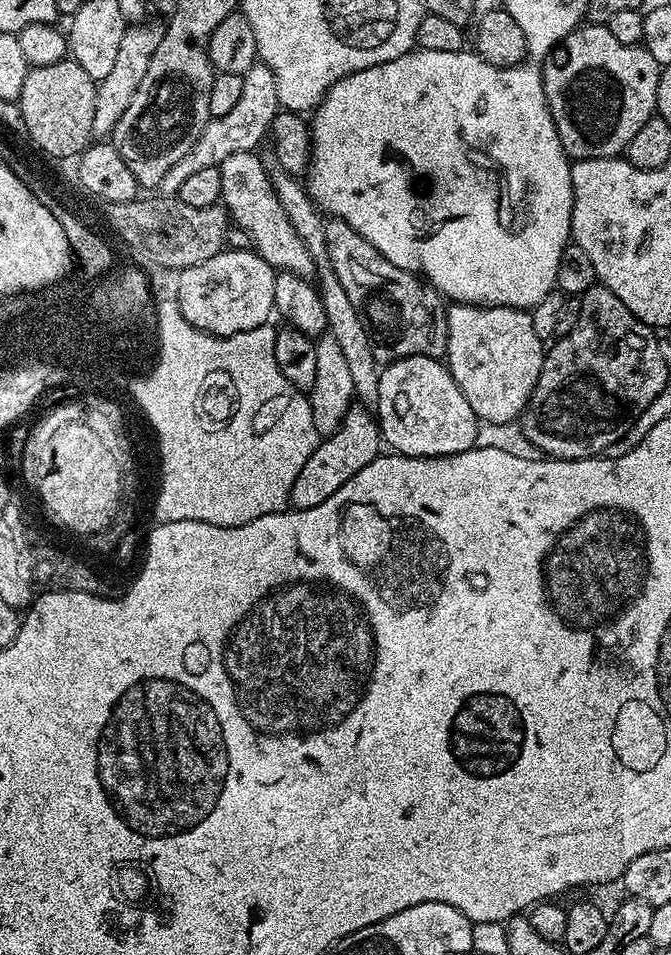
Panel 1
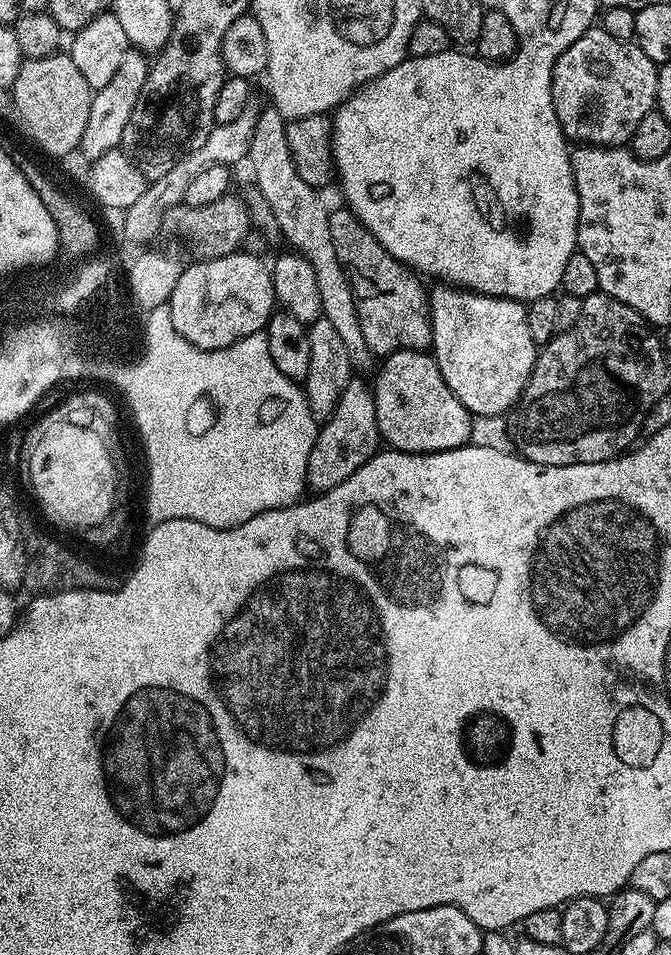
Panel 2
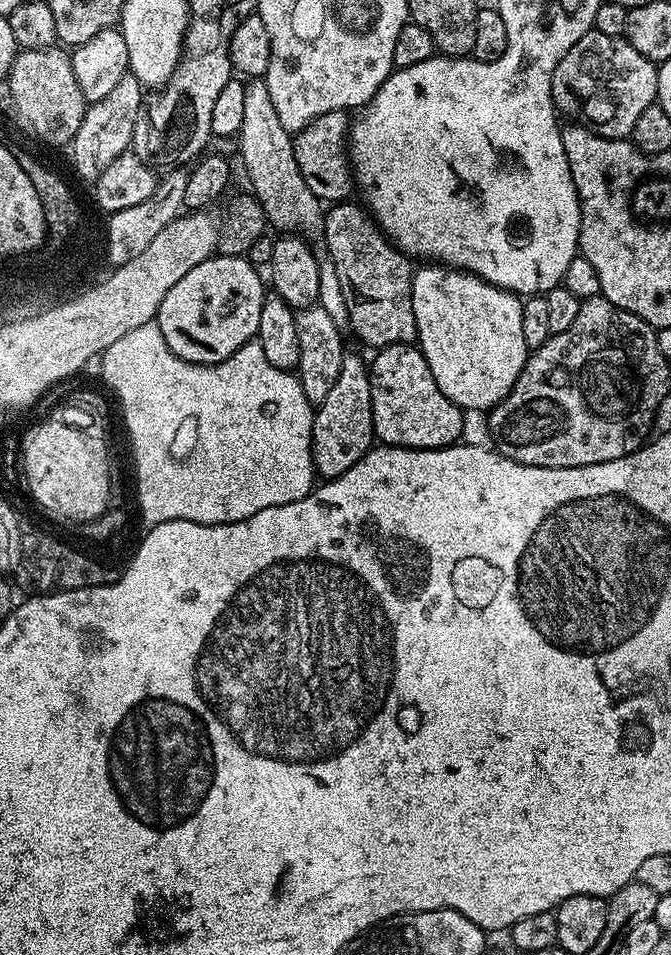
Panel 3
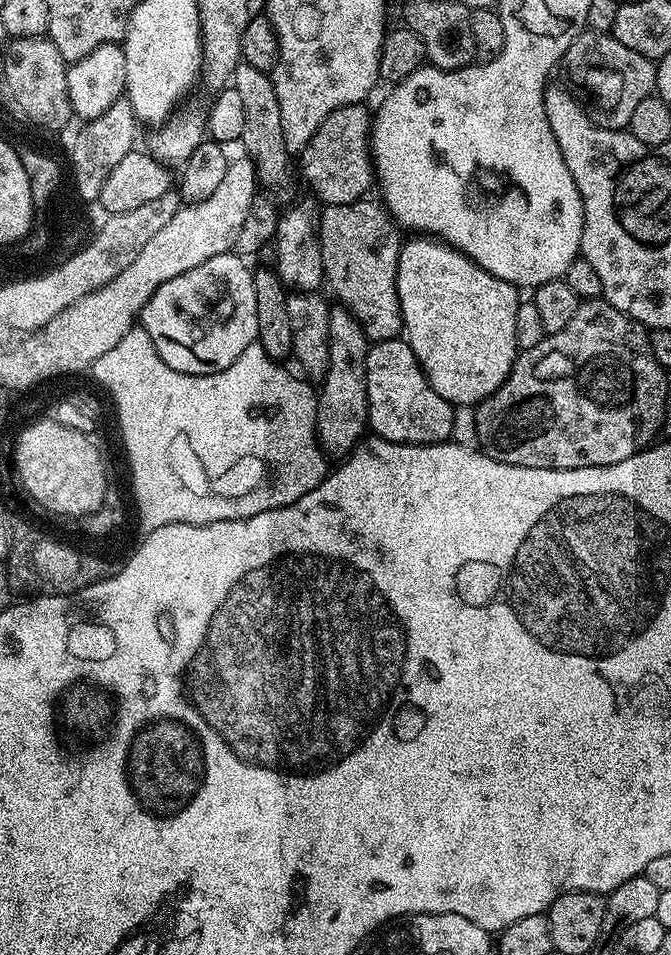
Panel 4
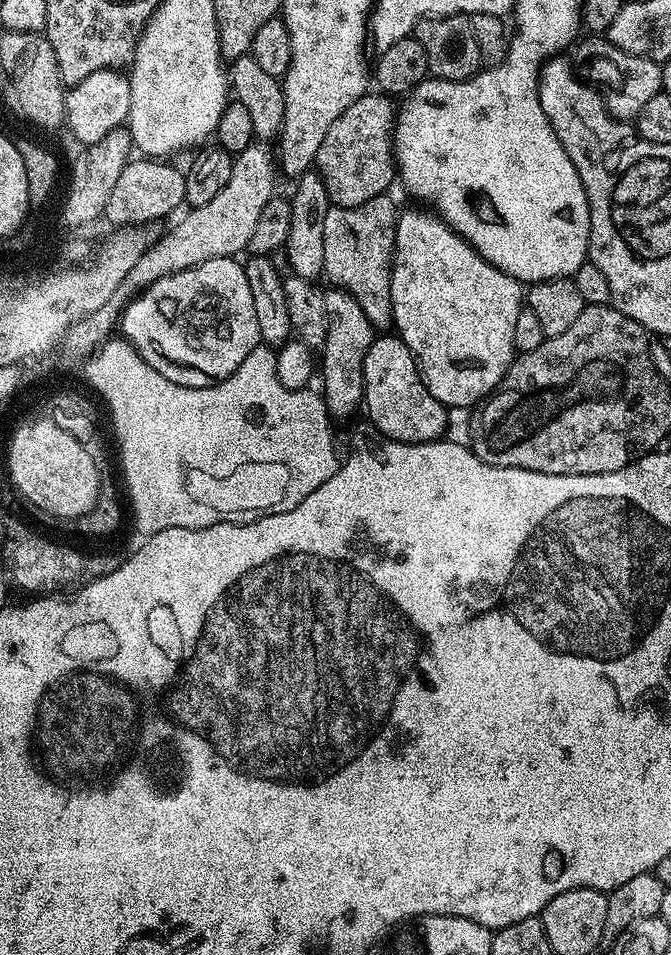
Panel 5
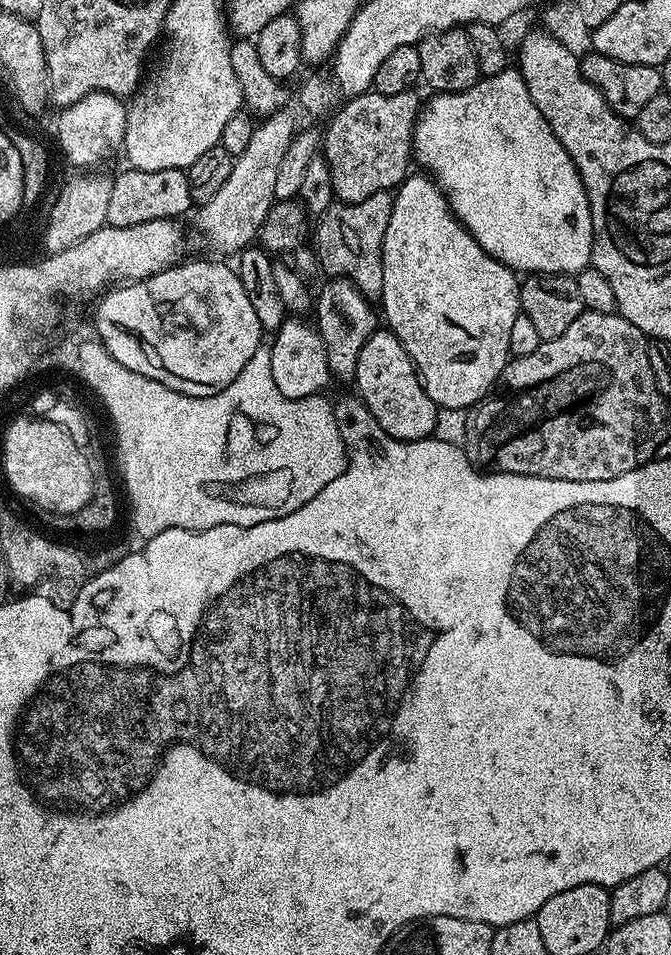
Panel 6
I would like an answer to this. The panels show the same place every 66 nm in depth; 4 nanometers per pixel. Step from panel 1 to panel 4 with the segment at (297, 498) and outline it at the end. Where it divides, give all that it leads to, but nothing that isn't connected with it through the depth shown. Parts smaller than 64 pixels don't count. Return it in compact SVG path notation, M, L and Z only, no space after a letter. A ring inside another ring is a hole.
M336 306L328 313L328 341L330 366L318 388L316 401L316 438L329 457L344 458L365 439L368 424L368 395L364 363L370 347L367 334L352 313L343 306ZM365 428L365 432L364 432Z

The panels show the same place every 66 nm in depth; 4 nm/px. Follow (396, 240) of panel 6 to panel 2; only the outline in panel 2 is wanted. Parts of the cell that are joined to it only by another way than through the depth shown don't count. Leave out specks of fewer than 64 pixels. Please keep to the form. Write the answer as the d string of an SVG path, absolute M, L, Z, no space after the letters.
M441 283L436 287L440 288L431 289L428 298L428 307L432 314L432 347L430 354L436 360L438 370L442 372L442 378L446 380L446 386L450 386L454 398L458 398L458 402L462 402L462 406L466 406L466 410L472 413L473 416L504 416L508 409L513 408L519 402L522 390L536 365L538 346L531 340L530 327L527 321L527 307L519 300L507 300L501 296L487 296L481 292L470 292L466 288L451 284Z

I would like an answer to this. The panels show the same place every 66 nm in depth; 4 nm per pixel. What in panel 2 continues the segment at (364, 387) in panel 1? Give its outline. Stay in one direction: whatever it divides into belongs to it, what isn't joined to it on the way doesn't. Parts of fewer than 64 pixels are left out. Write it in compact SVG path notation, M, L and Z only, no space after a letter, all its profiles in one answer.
M268 106L265 108L265 112L261 111L258 115L257 124L254 126L253 138L250 141L249 154L246 159L247 166L252 167L252 176L256 179L256 188L260 191L257 192L259 199L263 200L265 206L270 210L270 214L276 223L275 231L284 235L285 242L292 247L289 249L295 250L302 258L306 258L306 262L310 262L310 266L313 268L318 281L318 295L322 298L323 319L328 320L330 326L334 326L334 330L338 333L338 338L342 338L342 346L346 346L346 354L350 358L353 369L357 373L368 371L371 373L373 371L372 363L374 363L374 357L372 351L366 346L366 338L362 338L362 326L358 322L356 299L352 293L350 282L342 270L342 264L338 262L338 254L334 251L334 240L330 238L329 205L326 206L320 201L321 193L317 189L312 188L306 182L302 182L286 142L286 122L282 118L282 114L278 114L278 110L274 107Z

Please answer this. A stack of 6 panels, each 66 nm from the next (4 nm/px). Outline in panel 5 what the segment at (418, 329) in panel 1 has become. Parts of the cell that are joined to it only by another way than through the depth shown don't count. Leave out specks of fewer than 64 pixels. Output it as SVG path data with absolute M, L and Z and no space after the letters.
M391 195L375 196L370 202L362 202L362 206L349 208L329 207L326 214L326 226L322 230L322 250L324 251L323 275L329 276L337 284L341 293L350 295L358 306L362 306L366 318L370 318L372 327L384 330L392 324L392 303L390 302L390 274L392 273L392 251L394 250L394 234L396 233L396 217L398 207L391 200Z

